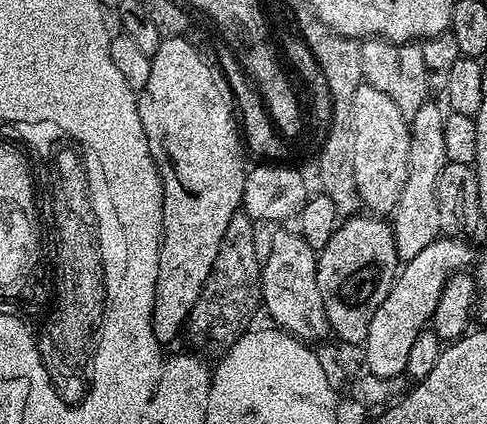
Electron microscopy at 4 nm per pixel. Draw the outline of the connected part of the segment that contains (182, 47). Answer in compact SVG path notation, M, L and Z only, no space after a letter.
M184 37L161 38L160 48L153 53L150 77L146 85L139 88L136 101L136 117L142 121L146 150L152 155L154 166L160 174L160 189L164 209L164 228L160 234L160 256L158 257L158 281L152 306L152 328L154 337L161 345L168 345L181 338L185 330L190 309L210 277L214 257L218 257L218 245L226 235L230 217L241 210L244 202L244 155L242 131L234 114L234 103L225 84L212 72L212 67L200 56L200 51Z

